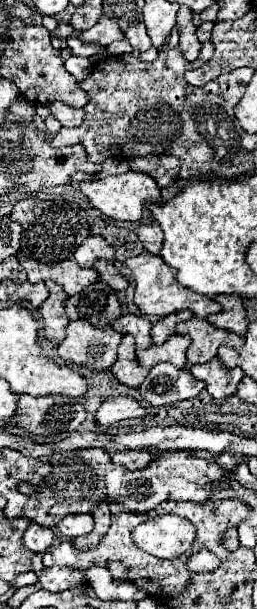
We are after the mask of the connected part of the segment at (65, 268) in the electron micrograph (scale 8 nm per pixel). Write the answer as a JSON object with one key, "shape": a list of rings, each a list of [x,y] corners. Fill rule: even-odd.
{"shape":[[[23,256],[19,262],[25,268],[29,282],[53,280],[63,286],[67,296],[79,294],[85,286],[89,286],[97,280],[97,272],[93,268],[81,268],[81,266],[77,266],[77,262],[73,258],[55,262],[55,264],[45,264],[45,262],[35,262],[35,260]]]}

